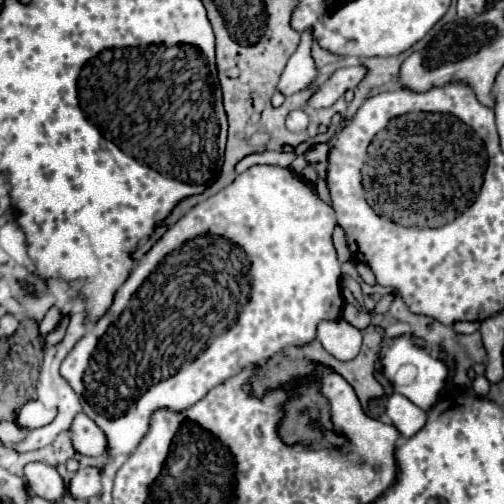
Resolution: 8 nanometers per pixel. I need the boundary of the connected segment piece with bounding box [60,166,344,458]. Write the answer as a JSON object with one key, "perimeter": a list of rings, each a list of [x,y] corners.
{"perimeter":[[[252,166],[246,172],[242,172],[226,190],[198,204],[184,218],[180,218],[176,226],[166,230],[166,234],[146,254],[146,258],[136,262],[128,280],[118,288],[110,310],[94,324],[94,330],[86,334],[72,348],[72,352],[66,356],[66,360],[60,366],[62,378],[70,384],[70,388],[80,398],[84,414],[88,414],[98,424],[98,428],[106,434],[110,458],[118,454],[132,454],[136,450],[136,446],[148,432],[148,420],[156,408],[170,408],[174,412],[186,410],[198,400],[202,400],[208,394],[208,390],[226,382],[230,376],[238,374],[244,366],[260,364],[262,368],[266,368],[268,362],[284,346],[288,344],[302,346],[302,344],[312,342],[316,338],[316,326],[320,320],[324,318],[334,320],[342,316],[344,298],[340,292],[340,262],[332,246],[334,226],[336,226],[336,212],[326,202],[322,202],[316,196],[314,188],[308,182],[304,182],[296,172],[292,172],[290,168],[276,168],[276,166]]]}

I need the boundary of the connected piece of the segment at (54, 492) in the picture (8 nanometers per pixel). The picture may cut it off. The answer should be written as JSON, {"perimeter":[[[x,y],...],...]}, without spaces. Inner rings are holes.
{"perimeter":[[[40,462],[26,464],[24,478],[26,478],[26,486],[32,494],[46,498],[50,502],[58,500],[66,492],[66,486],[64,486],[60,474],[56,472],[56,468],[48,466],[48,464],[40,464]]]}

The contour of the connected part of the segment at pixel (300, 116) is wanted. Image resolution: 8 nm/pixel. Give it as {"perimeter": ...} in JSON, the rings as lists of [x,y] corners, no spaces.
{"perimeter":[[[294,110],[294,112],[290,112],[288,114],[288,118],[286,118],[286,128],[290,130],[290,132],[304,132],[306,130],[306,126],[308,126],[308,114],[304,112],[304,110]]]}

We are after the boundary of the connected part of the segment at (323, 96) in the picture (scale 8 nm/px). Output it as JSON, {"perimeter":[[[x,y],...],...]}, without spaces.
{"perimeter":[[[356,64],[356,66],[346,66],[346,68],[340,68],[336,70],[330,80],[318,90],[314,92],[314,96],[310,98],[308,106],[310,108],[326,108],[326,106],[332,106],[340,96],[344,96],[346,90],[354,90],[360,80],[366,76],[366,68],[364,64]]]}

